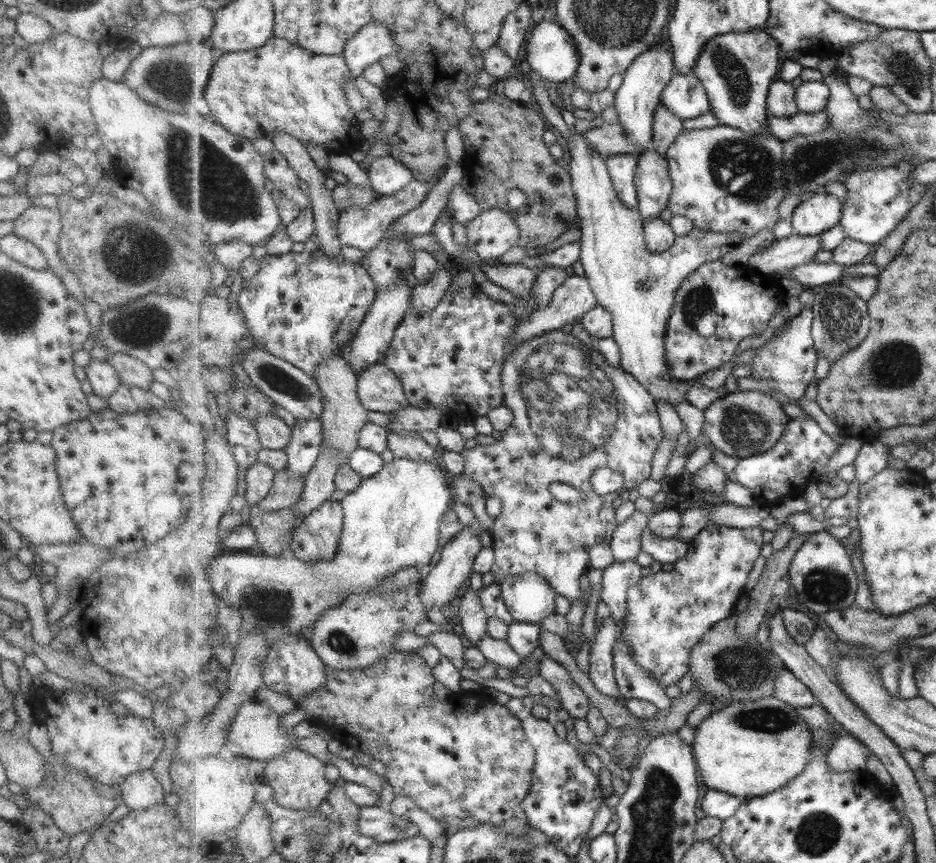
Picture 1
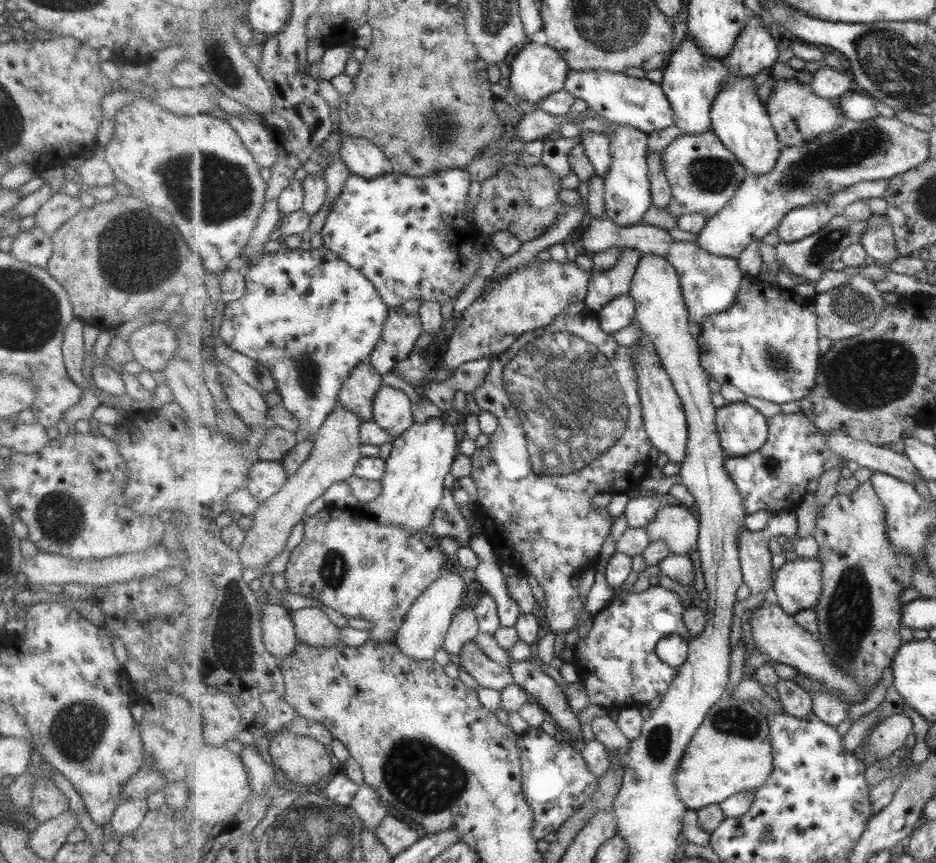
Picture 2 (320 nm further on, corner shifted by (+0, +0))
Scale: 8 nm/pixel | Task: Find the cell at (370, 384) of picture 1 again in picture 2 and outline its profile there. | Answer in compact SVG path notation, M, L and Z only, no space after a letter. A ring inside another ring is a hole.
M382 386L374 402L374 421L396 439L414 423L411 410L413 403L403 390Z

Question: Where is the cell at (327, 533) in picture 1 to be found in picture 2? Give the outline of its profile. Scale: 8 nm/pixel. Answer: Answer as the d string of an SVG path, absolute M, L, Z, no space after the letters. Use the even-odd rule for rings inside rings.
M323 508L305 522L303 539L290 554L285 571L286 590L321 601L344 617L373 622L371 640L394 643L409 610L441 577L448 556L432 532L384 525L379 536L377 521L359 522L353 512Z

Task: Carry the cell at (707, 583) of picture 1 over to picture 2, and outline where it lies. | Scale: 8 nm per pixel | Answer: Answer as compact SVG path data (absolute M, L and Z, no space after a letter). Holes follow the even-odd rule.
M651 587L643 592L627 592L619 594L606 610L593 616L594 627L587 638L580 640L577 647L578 655L575 664L589 670L589 680L583 685L589 698L588 704L596 705L612 711L641 708L647 706L651 700L662 697L678 676L678 669L665 664L657 655L656 646L663 638L673 635L685 638L688 643L694 639L687 629L684 614L687 608L683 606L679 594L663 587Z

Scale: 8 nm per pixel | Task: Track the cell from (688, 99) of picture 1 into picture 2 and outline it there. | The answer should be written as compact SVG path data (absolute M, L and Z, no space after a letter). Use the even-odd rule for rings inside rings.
M570 69L564 90L575 98L585 101L599 116L615 125L635 127L649 134L654 130L663 130L677 124L674 107L667 99L661 83L655 84L645 78L634 78L624 73L603 69L586 71Z

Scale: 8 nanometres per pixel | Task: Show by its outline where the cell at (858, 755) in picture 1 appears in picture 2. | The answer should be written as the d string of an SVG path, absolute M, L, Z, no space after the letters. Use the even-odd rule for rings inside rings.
M907 714L889 716L871 732L868 740L870 746L865 750L865 754L874 755L878 760L899 752L904 748L907 738L913 734L913 728L913 720Z

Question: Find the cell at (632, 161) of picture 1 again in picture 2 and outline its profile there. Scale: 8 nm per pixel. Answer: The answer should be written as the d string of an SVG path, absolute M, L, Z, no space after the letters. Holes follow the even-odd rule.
M582 132L580 143L587 151L587 157L594 164L596 175L605 179L611 168L611 140L603 132Z

